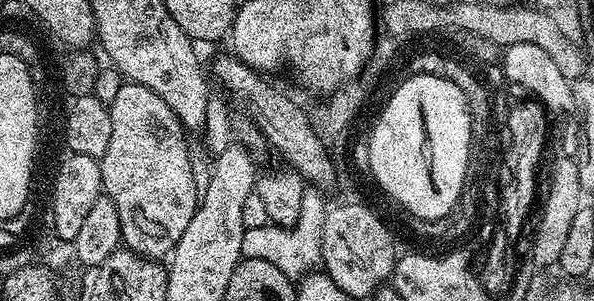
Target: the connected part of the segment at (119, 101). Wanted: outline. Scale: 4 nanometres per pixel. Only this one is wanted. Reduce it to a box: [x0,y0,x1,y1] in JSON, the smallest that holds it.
[100,82,200,257]

